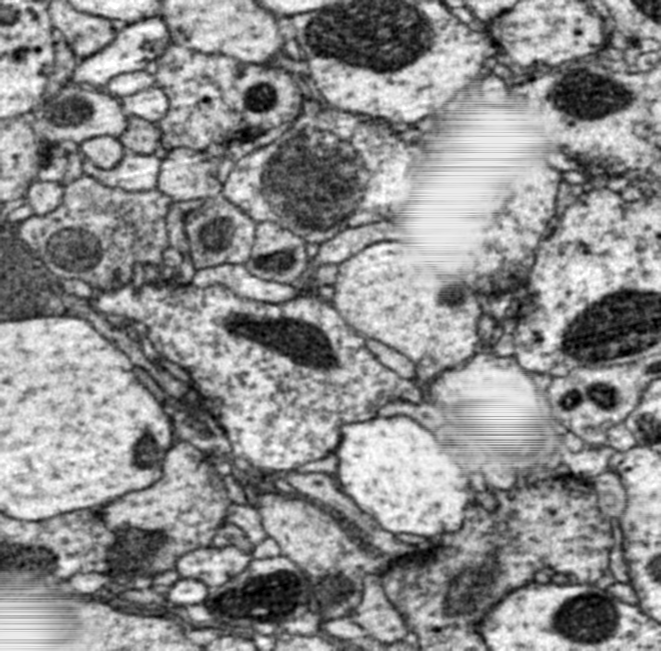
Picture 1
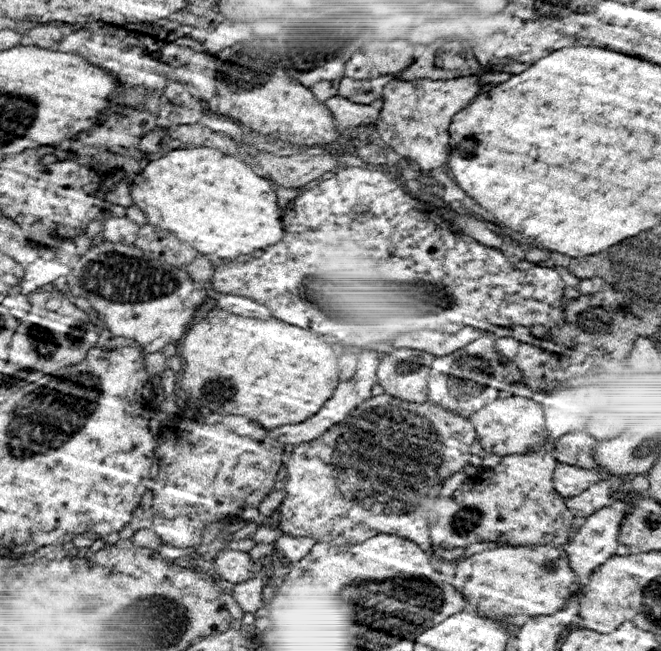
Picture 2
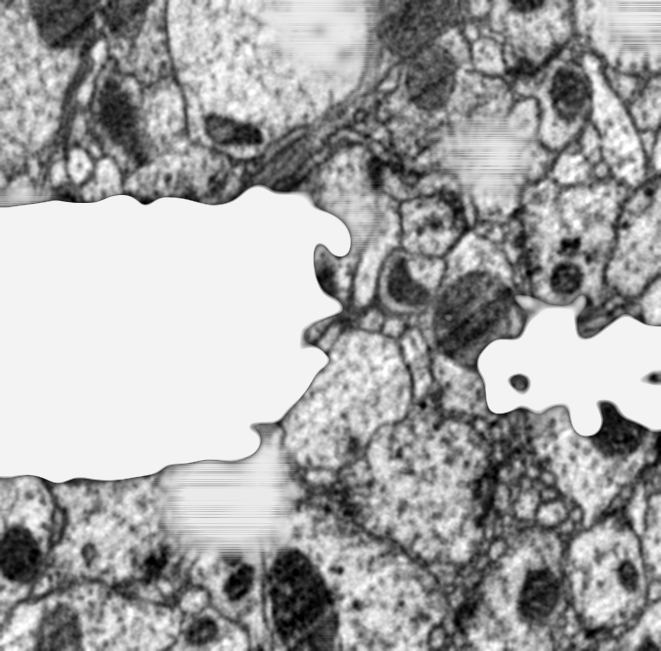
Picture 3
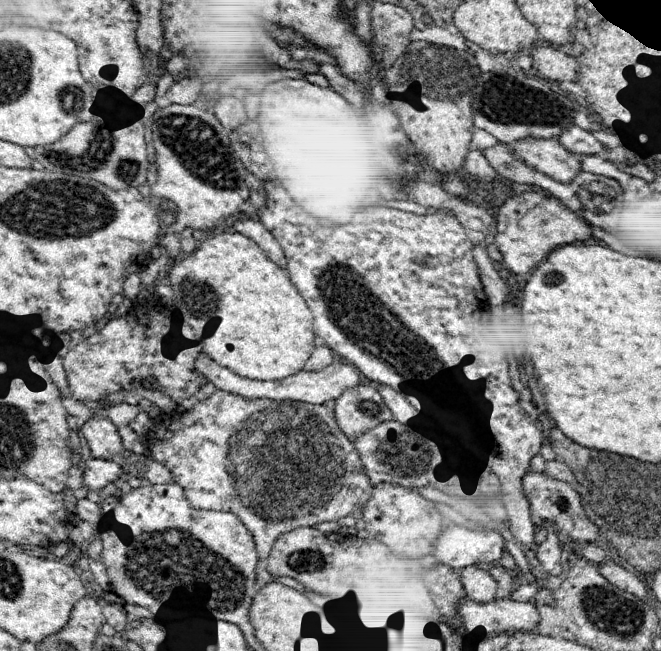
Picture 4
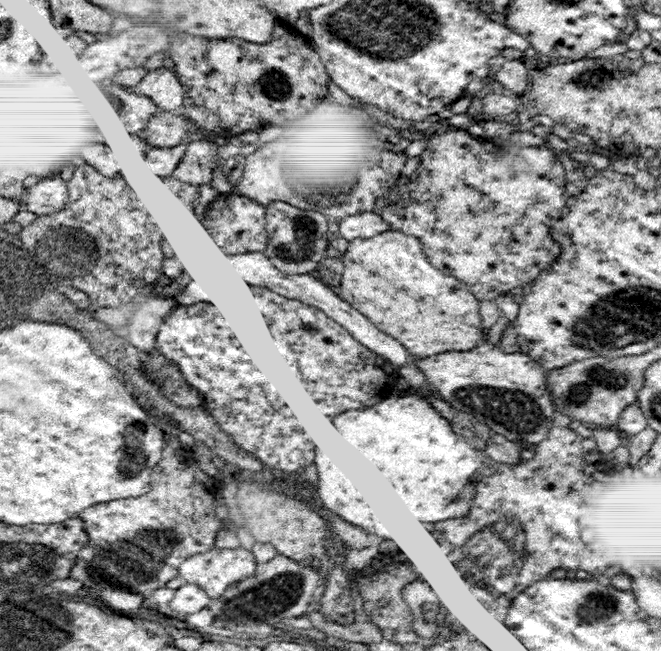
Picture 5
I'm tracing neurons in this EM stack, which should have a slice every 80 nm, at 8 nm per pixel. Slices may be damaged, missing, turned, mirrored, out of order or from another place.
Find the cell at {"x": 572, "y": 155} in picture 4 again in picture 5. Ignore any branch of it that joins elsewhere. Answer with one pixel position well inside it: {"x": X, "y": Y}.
{"x": 213, "y": 572}

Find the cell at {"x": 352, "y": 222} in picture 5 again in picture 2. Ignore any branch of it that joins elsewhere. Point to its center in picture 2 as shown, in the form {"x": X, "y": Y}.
{"x": 347, "y": 394}

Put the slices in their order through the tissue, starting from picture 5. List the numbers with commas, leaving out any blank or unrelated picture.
5, 3, 1, 2, 4

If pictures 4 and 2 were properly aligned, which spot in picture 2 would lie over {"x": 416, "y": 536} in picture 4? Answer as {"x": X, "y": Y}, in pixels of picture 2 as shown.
{"x": 532, "y": 429}

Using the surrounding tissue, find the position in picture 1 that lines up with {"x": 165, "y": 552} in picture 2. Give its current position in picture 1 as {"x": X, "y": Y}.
{"x": 556, "y": 159}

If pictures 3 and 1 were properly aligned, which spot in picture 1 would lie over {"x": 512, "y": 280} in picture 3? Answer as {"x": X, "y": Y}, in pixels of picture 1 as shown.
{"x": 268, "y": 149}

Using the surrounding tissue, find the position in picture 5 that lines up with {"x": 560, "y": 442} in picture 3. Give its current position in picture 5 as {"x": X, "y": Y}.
{"x": 431, "y": 81}

